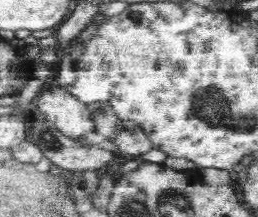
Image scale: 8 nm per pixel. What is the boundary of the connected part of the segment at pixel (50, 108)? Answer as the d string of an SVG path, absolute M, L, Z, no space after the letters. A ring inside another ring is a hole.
M52 86L40 91L36 102L44 121L69 137L80 138L94 128L88 106L64 88Z

